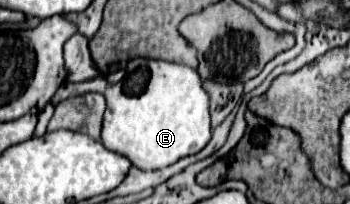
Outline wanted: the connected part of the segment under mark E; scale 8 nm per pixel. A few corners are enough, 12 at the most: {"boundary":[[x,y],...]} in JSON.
{"boundary":[[136,57],[106,97],[102,143],[144,171],[212,139],[196,69]]}

